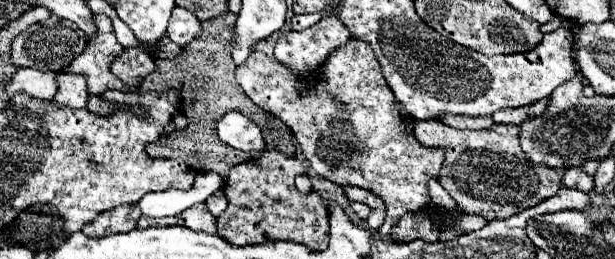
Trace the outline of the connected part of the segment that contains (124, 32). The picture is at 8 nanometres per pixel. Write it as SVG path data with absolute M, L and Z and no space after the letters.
M113 21L113 27L115 27L115 33L117 33L117 39L123 47L141 47L133 41L133 35L131 35L131 29L123 23L123 21Z

